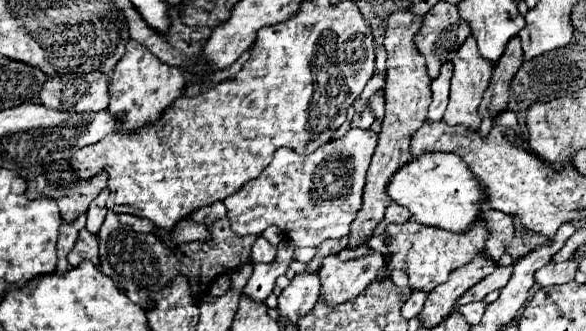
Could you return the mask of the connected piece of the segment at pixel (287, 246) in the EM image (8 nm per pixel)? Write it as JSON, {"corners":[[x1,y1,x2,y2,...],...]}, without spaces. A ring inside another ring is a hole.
{"corners":[[281,241,277,249,277,259,273,263,253,265,253,275,249,277,243,295,255,303,263,303,273,291,277,277,289,269,289,263,293,261,293,253,295,253,295,245,291,241]]}

